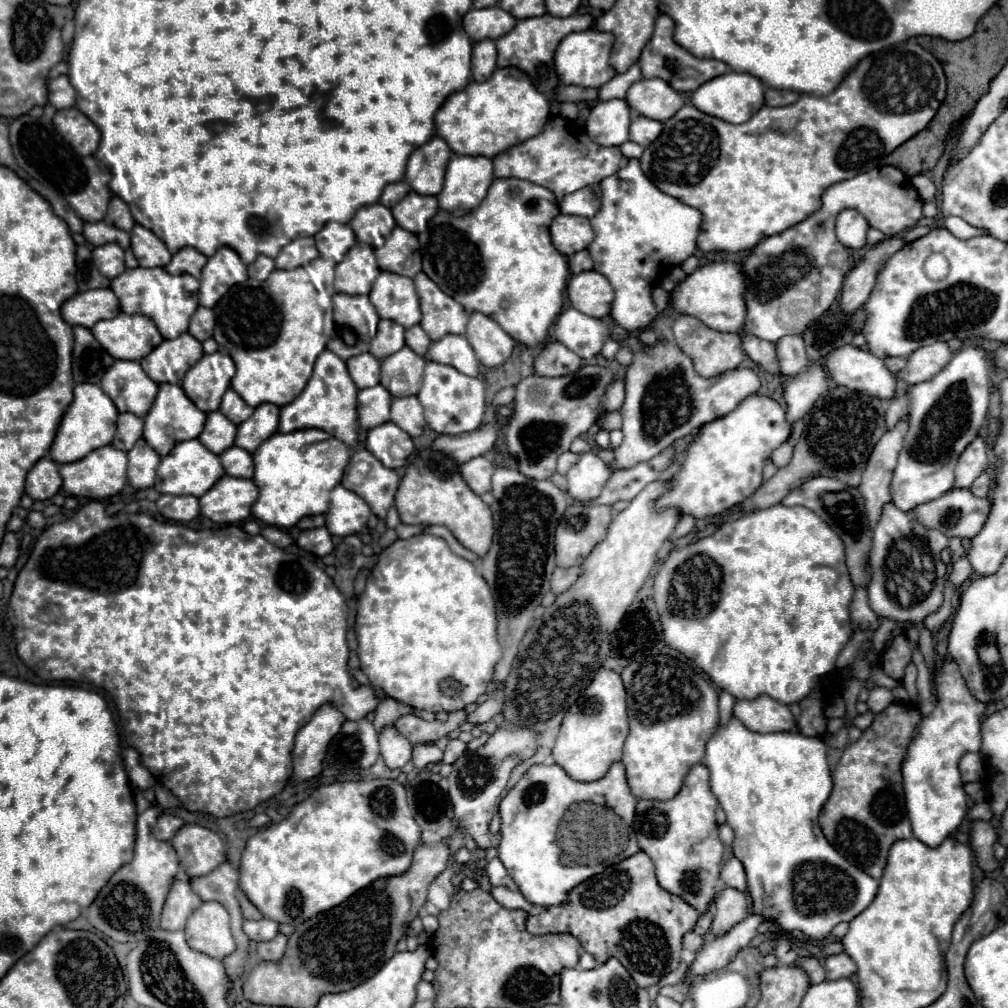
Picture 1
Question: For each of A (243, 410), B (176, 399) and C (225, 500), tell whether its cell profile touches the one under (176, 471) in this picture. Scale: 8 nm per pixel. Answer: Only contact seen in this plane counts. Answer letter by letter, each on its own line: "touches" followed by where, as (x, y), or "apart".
A: apart
B: touches (178, 443)
C: touches (211, 486)

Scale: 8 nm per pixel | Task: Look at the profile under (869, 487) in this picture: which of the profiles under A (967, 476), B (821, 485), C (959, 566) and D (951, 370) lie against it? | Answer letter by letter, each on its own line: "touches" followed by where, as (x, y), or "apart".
A: apart
B: touches (864, 507)
C: apart
D: touches (897, 457)

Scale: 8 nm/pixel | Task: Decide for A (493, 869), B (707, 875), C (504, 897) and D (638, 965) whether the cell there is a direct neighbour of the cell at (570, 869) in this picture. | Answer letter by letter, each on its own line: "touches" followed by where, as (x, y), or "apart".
A: touches (507, 872)
B: touches (633, 825)
C: touches (526, 899)
D: touches (590, 877)

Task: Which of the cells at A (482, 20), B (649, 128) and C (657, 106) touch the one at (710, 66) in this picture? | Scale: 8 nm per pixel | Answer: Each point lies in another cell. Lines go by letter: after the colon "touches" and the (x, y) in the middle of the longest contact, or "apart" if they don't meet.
A: apart
B: apart
C: touches (667, 83)

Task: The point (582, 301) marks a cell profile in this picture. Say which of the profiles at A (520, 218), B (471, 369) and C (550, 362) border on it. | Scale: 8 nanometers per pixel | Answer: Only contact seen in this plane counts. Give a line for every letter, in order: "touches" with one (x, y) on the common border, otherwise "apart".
A: touches (566, 286)
B: apart
C: apart

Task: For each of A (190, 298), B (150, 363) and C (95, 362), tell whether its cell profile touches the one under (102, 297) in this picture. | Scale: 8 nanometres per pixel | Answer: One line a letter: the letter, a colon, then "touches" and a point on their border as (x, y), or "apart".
A: touches (116, 297)
B: apart
C: touches (82, 325)

